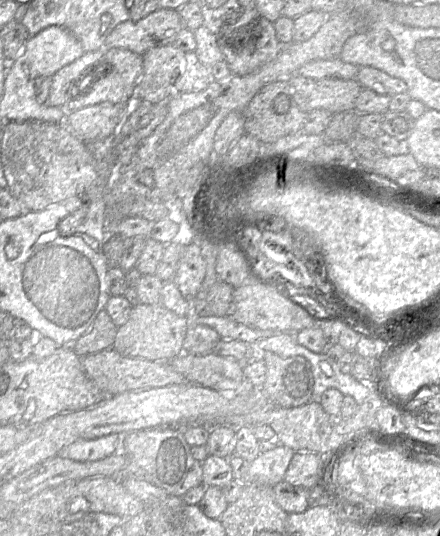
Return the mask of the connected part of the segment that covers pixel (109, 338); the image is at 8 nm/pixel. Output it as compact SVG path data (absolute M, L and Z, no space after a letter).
M103 309L90 329L71 346L80 357L108 350L113 347L117 329L107 311Z

